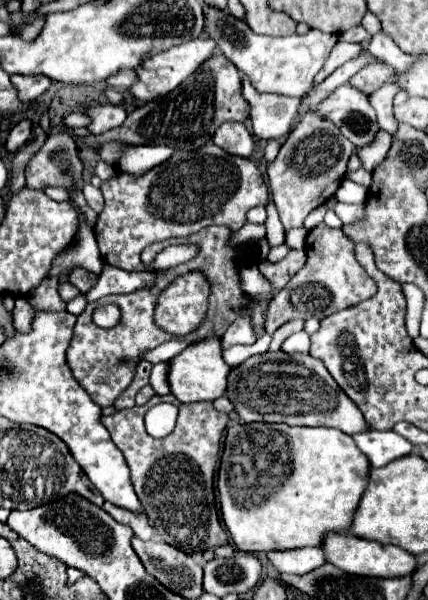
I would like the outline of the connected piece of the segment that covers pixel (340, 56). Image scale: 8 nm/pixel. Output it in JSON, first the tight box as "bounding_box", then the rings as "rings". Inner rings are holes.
{"bounding_box":[314,40,364,84],"rings":[[[340,40],[340,42],[332,48],[328,60],[324,62],[324,66],[320,68],[320,72],[316,74],[314,82],[316,82],[316,84],[318,84],[318,82],[324,82],[338,66],[342,66],[344,62],[348,62],[350,58],[356,58],[362,50],[364,50],[364,44],[360,44],[360,42],[342,42],[342,40]]]}

